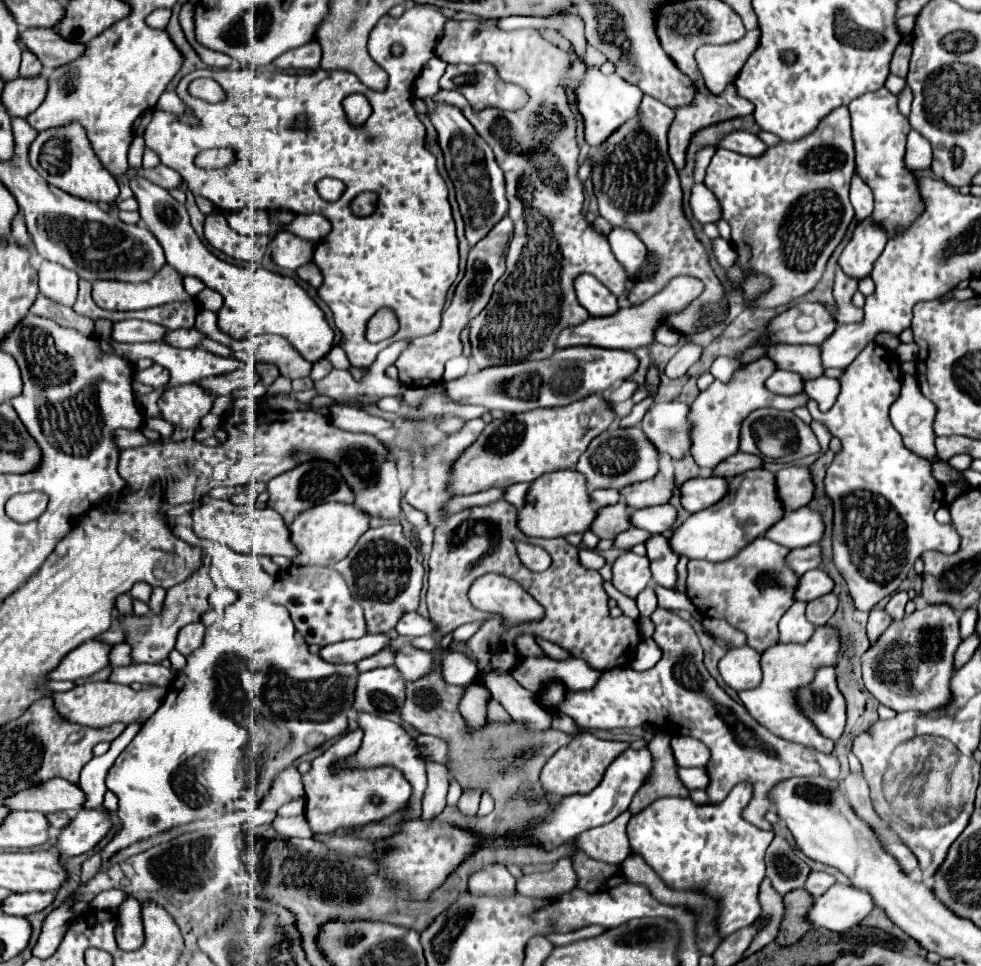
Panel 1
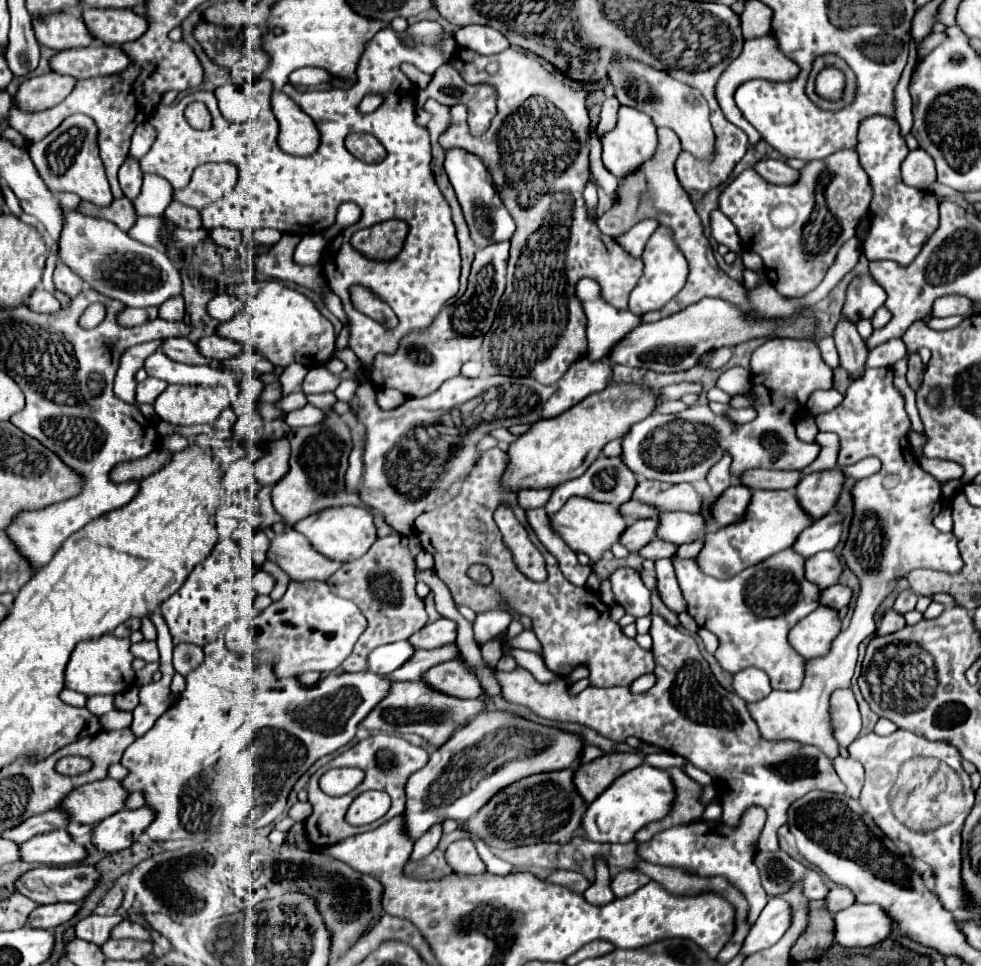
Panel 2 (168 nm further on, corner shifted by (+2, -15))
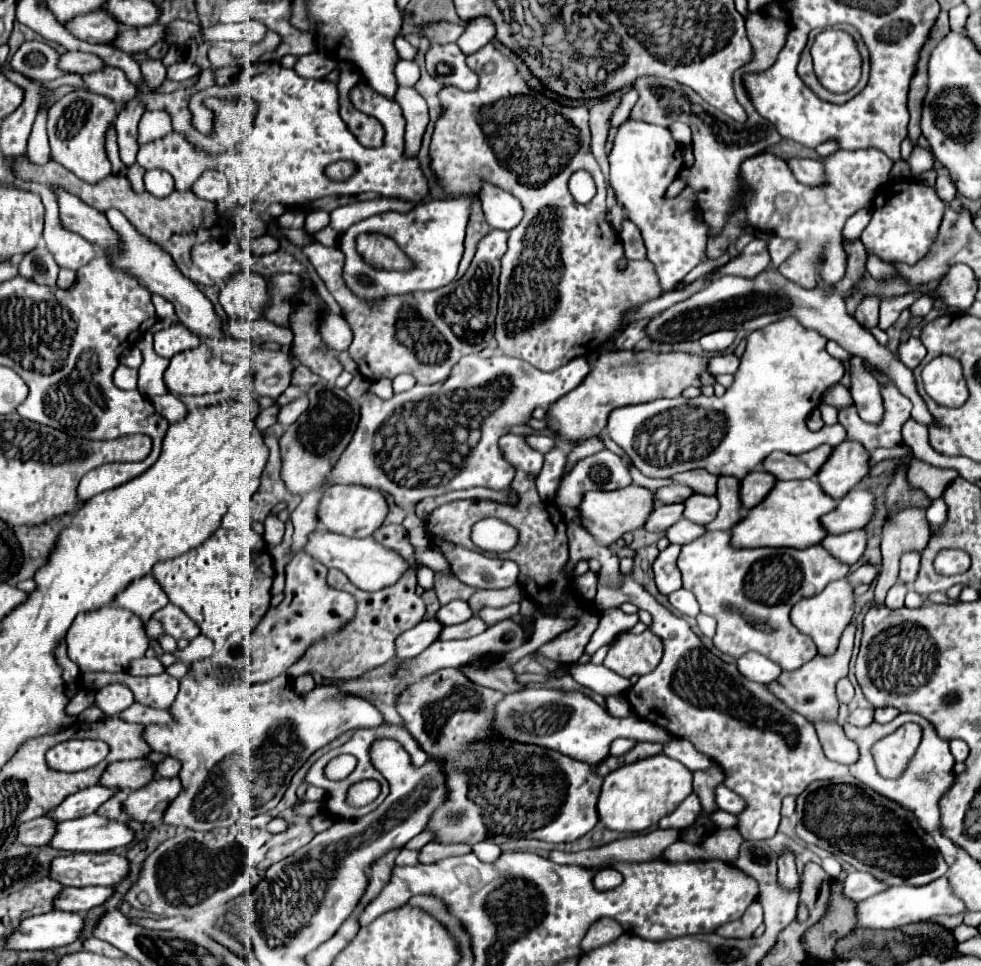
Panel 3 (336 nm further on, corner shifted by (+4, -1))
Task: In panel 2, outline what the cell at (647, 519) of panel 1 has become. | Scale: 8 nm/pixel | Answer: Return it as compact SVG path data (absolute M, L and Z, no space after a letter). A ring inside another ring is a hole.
M661 513L657 525L657 539L675 545L697 541L705 535L703 517L693 513Z

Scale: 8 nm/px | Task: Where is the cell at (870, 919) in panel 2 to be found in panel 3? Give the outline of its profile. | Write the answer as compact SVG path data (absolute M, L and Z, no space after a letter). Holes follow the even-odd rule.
M939 877L927 885L901 885L901 887L889 887L885 893L879 893L877 897L869 897L869 901L857 903L857 919L861 927L869 929L897 929L909 923L927 921L937 915L955 915L963 913L965 905L963 901L953 893L949 877Z

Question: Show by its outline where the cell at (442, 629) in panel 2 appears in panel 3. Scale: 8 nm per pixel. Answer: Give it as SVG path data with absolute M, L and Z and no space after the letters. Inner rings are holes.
M451 601L445 607L441 607L437 613L437 619L443 625L457 625L457 623L463 623L471 617L473 617L473 609L469 607L467 601Z

